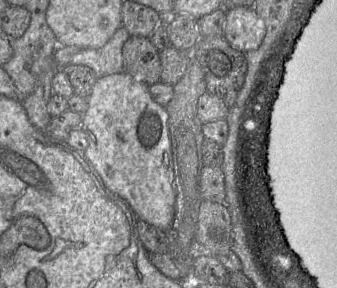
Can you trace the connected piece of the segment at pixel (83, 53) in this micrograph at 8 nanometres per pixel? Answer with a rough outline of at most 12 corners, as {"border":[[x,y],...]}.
{"border":[[121,25],[102,47],[80,50],[70,64],[97,77],[125,71]]}

